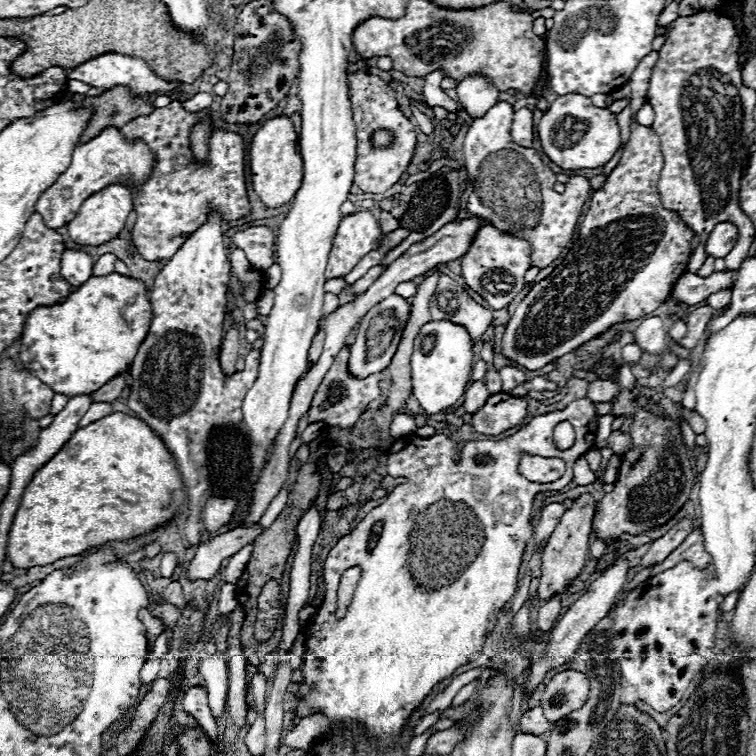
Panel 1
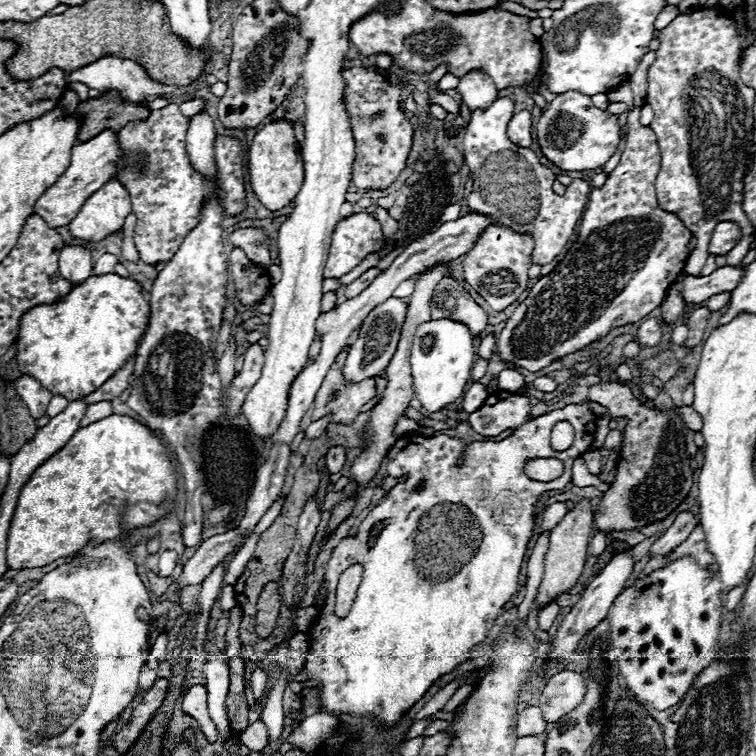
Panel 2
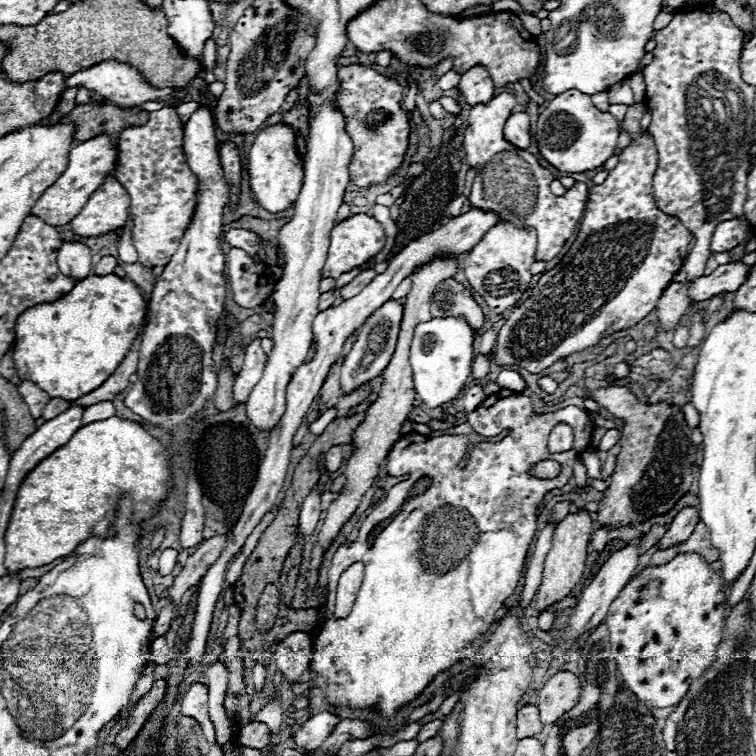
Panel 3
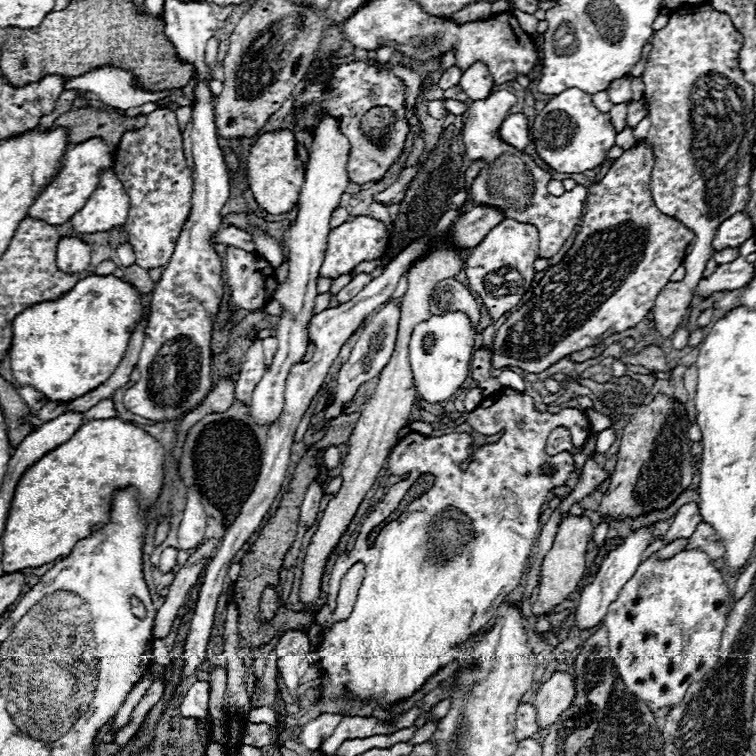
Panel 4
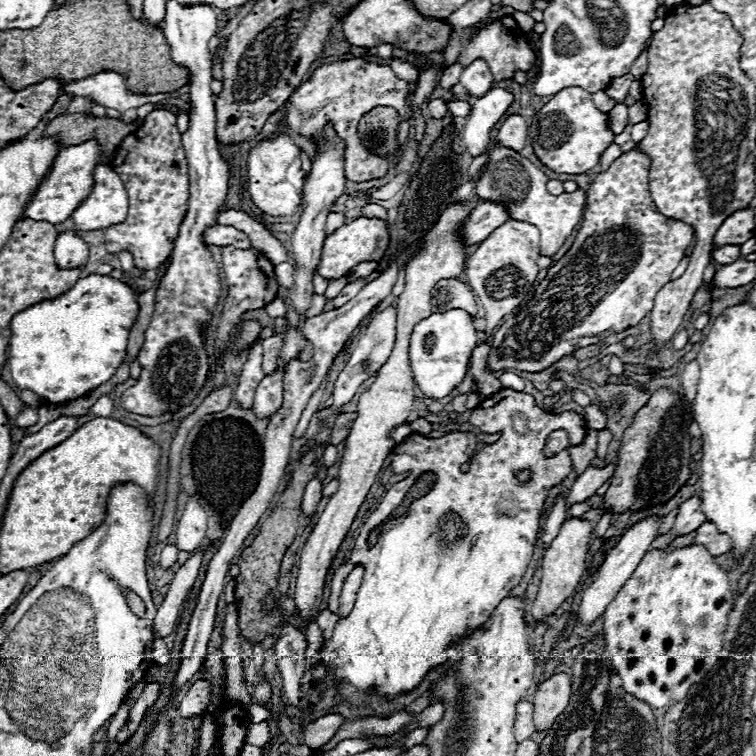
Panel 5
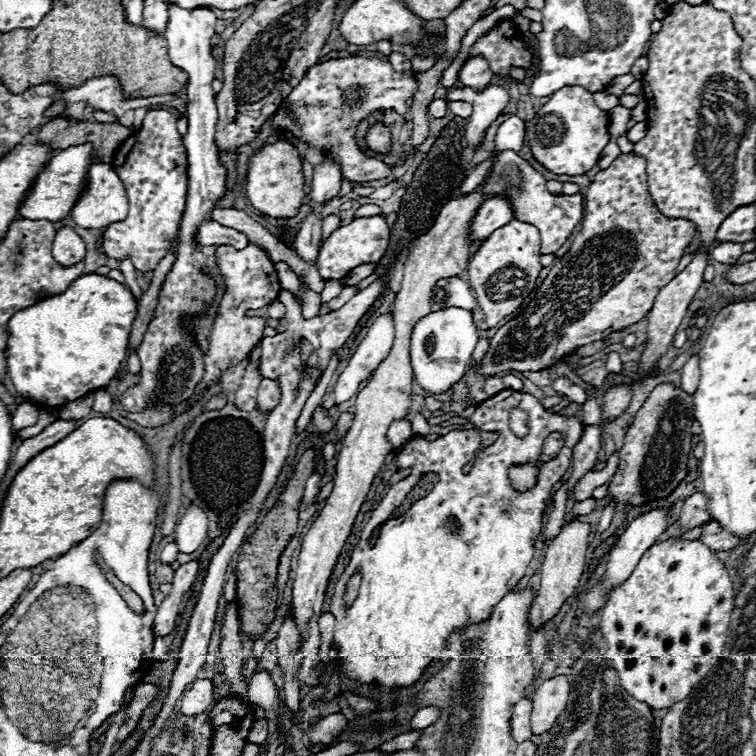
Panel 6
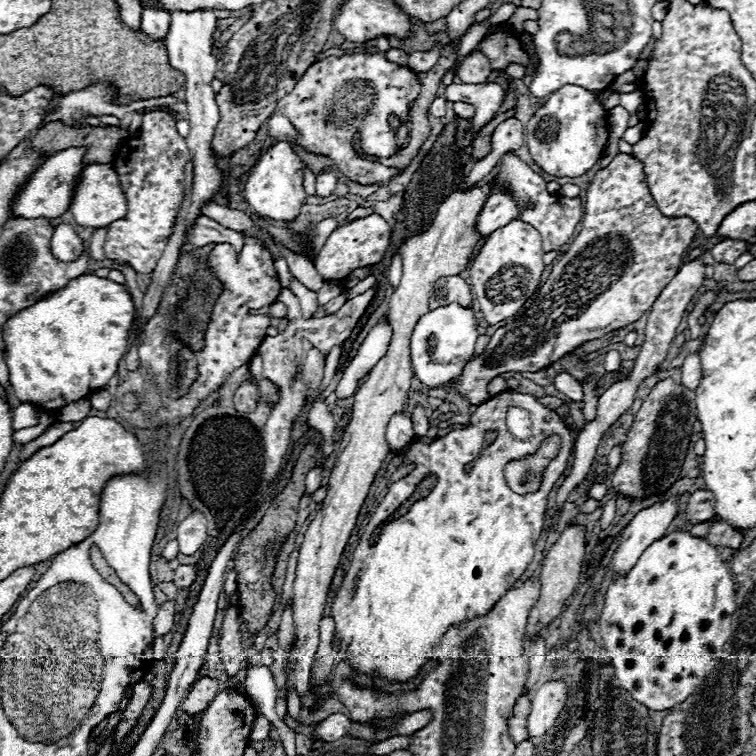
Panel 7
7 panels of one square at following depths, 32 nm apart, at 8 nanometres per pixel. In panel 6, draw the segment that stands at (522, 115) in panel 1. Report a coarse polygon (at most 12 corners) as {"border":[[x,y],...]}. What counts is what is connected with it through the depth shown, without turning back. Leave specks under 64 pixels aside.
{"border":[[518,116],[496,132],[496,150],[522,150],[526,124]]}

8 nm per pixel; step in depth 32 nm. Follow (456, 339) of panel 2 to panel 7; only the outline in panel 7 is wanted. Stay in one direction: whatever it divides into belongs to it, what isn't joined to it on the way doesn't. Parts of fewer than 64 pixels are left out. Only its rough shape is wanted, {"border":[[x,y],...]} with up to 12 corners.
{"border":[[450,304],[414,326],[410,358],[426,388],[472,360],[474,310]]}

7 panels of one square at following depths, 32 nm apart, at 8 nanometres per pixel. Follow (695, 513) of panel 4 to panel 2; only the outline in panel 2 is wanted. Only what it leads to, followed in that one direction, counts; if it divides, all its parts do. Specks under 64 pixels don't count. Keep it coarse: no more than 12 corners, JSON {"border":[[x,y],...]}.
{"border":[[682,512],[668,532],[652,544],[648,558],[664,556],[682,544],[698,524]]}

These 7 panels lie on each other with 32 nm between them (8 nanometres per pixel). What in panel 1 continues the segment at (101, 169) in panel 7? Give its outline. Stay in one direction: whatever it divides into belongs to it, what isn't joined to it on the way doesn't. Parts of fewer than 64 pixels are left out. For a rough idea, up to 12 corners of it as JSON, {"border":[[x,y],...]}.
{"border":[[118,184],[86,198],[66,224],[80,246],[116,238],[132,210]]}

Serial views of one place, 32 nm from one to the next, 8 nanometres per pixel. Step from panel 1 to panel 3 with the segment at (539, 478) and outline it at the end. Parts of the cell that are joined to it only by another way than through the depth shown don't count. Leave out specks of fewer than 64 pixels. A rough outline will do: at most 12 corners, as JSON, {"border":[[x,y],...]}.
{"border":[[542,460],[528,470],[536,478],[556,478],[560,464]]}

